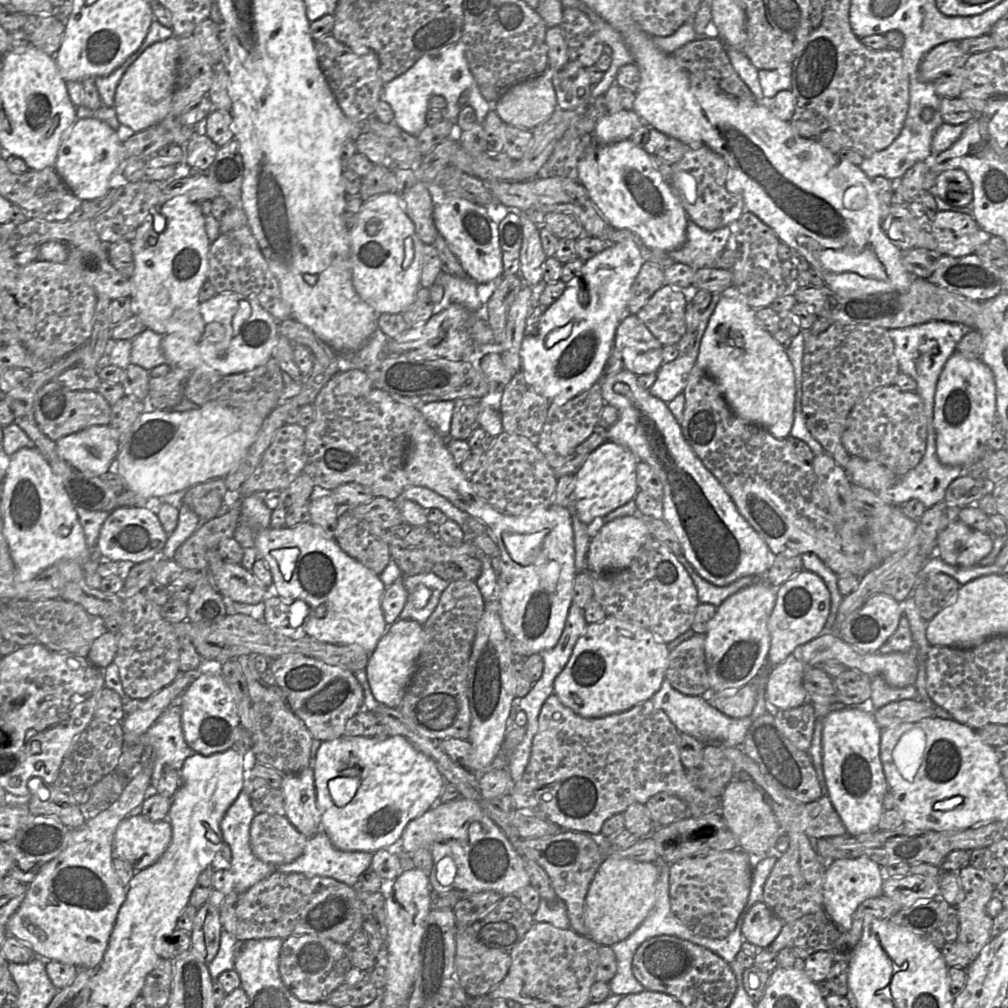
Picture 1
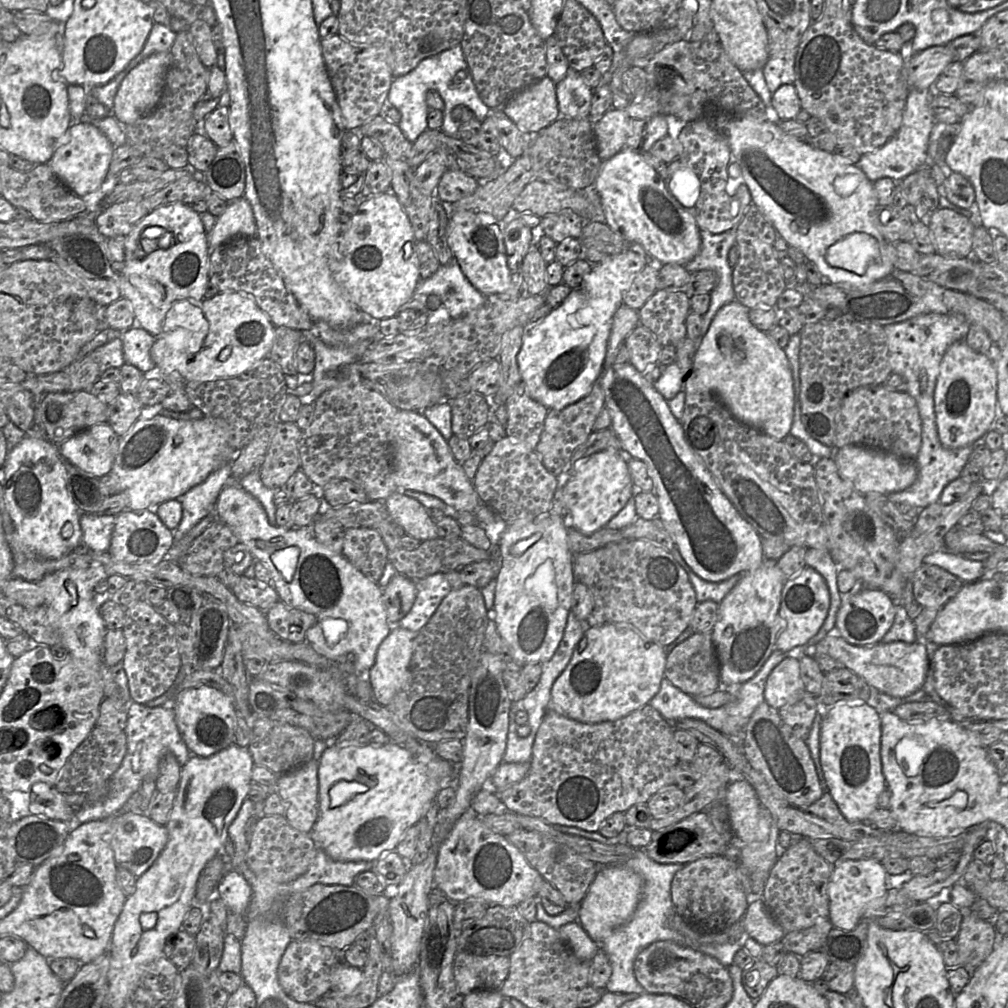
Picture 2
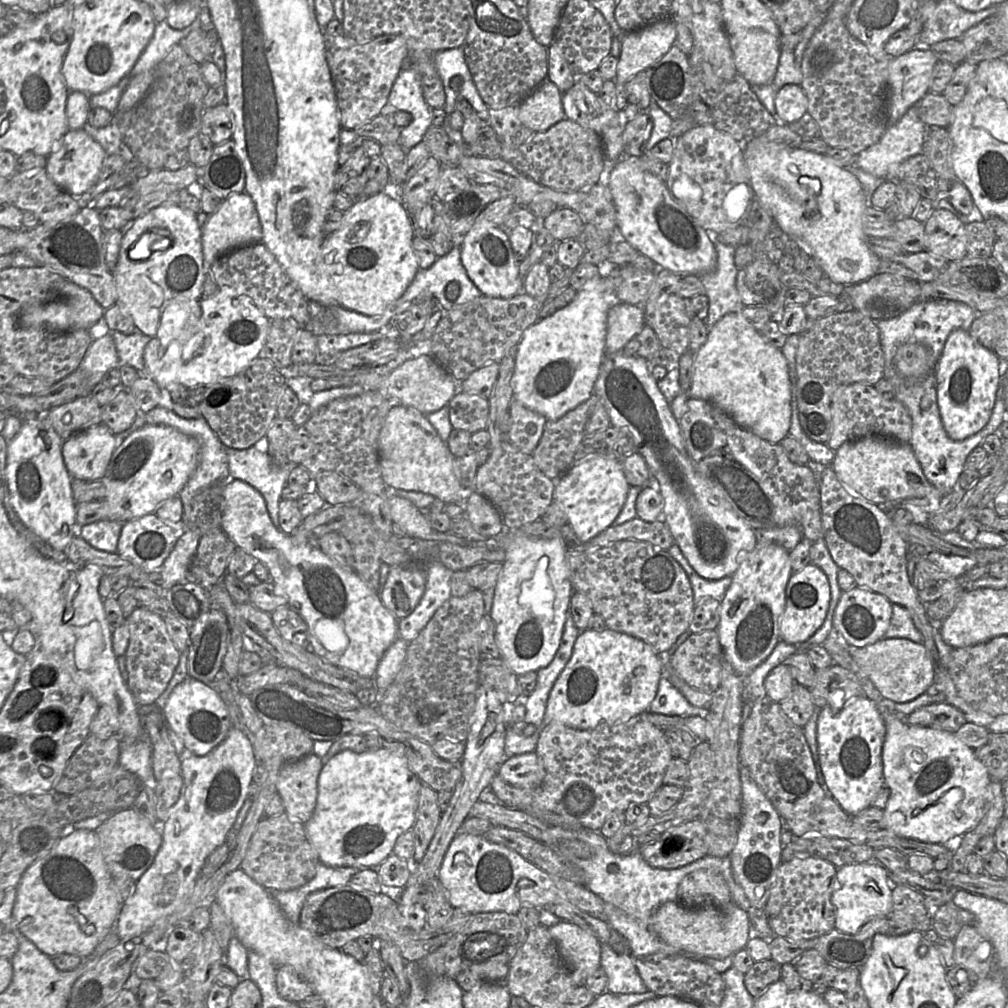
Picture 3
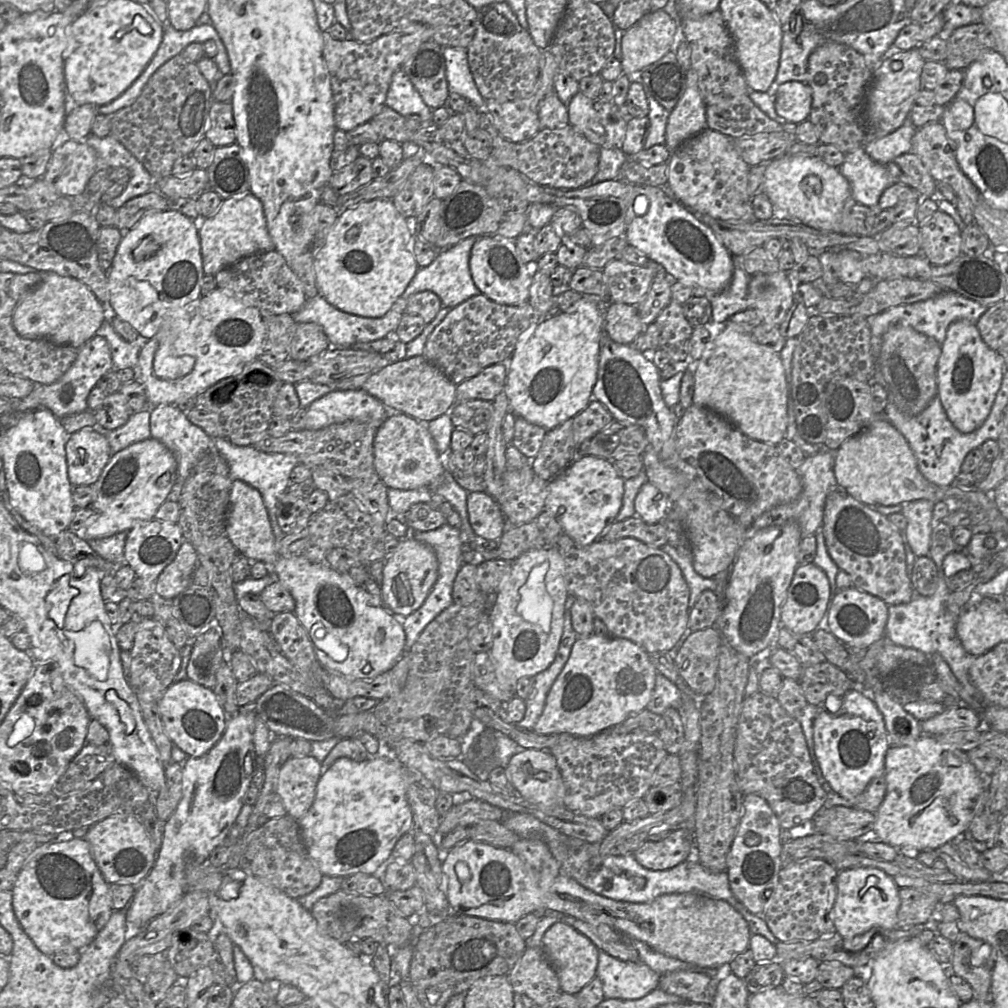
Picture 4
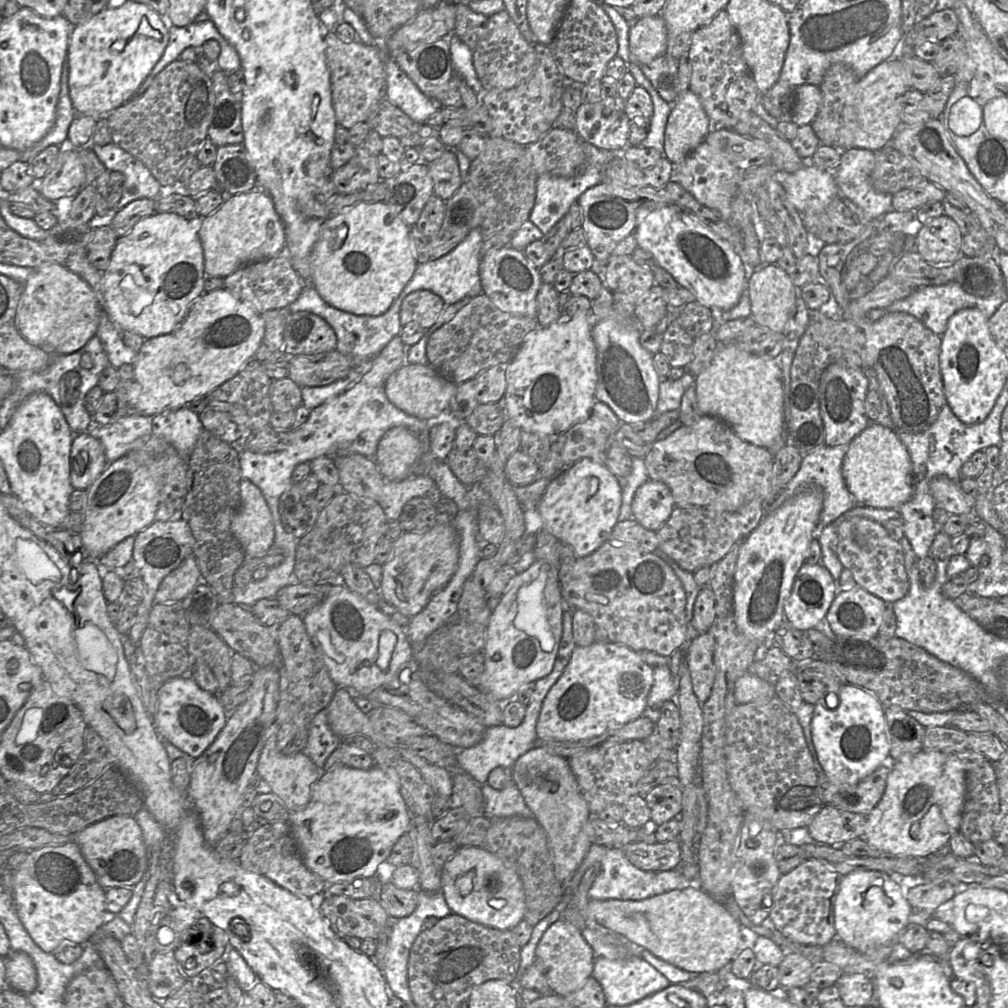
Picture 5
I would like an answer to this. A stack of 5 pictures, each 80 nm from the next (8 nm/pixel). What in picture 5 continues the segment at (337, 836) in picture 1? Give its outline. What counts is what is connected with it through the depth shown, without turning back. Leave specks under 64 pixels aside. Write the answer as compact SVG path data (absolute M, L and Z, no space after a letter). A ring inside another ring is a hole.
M334 765L328 771L321 771L313 786L310 802L300 811L291 812L288 822L305 865L328 885L357 876L375 878L378 865L388 858L399 837L407 833L410 814L399 783L386 774L383 768L374 765L362 770Z

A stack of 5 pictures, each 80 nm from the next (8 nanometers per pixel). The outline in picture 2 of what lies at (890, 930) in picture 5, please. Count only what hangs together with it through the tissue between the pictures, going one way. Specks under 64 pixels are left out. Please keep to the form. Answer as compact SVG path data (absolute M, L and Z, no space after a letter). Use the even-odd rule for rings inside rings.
M875 859L844 860L832 864L833 872L828 886L829 919L834 928L853 930L867 910L882 907L886 900L887 872Z

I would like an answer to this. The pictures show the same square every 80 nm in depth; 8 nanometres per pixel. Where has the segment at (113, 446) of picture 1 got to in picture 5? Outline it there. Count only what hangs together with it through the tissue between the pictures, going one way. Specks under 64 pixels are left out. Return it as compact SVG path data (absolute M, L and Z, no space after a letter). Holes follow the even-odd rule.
M88 432L75 433L70 452L70 482L73 488L89 488L107 465L101 441Z

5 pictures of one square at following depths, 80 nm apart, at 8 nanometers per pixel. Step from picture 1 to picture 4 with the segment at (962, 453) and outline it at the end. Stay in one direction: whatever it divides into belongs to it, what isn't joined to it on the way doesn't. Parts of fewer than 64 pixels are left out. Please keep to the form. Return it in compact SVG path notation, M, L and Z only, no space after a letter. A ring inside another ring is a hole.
M958 320L948 327L937 364L937 396L958 431L971 433L984 423L1000 389L1005 370L1003 357L983 341L976 324Z

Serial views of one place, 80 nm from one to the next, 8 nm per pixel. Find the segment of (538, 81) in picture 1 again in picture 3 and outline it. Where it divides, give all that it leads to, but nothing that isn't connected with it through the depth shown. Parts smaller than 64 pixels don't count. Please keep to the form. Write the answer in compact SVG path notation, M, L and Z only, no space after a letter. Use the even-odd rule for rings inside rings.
M545 79L519 105L519 119L534 133L549 129L565 118L562 93L549 79Z

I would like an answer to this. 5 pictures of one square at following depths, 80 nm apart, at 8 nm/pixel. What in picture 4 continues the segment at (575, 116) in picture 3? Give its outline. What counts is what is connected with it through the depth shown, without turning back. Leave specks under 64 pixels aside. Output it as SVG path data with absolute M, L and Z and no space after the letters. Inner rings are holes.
M580 91L571 98L566 106L569 124L590 142L605 149L621 148L628 121L620 114L619 108L621 106L617 106L608 100L588 98Z

